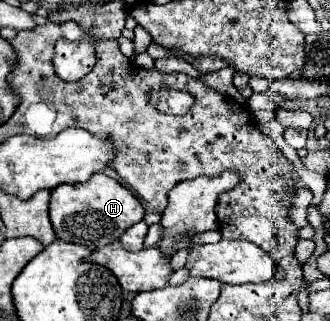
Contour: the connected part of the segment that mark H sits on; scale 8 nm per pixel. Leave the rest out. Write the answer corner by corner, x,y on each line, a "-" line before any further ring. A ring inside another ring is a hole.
100,172
84,184
60,184
52,190
50,220
56,236
64,242
82,244
90,250
118,240
130,226
140,222
144,214
144,206
128,188

